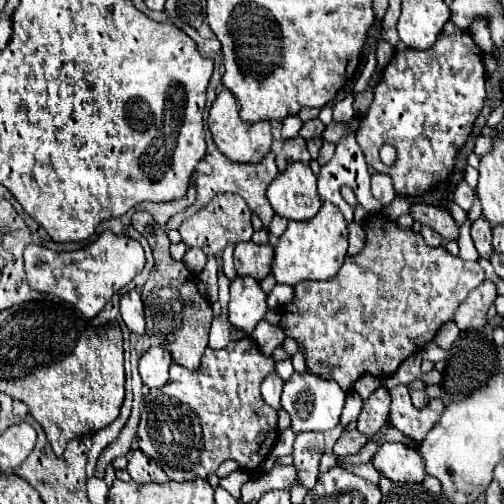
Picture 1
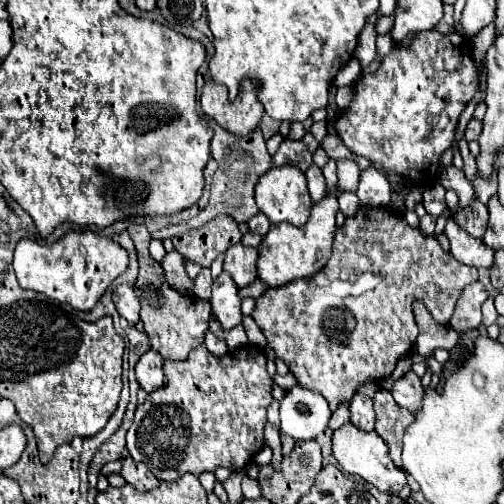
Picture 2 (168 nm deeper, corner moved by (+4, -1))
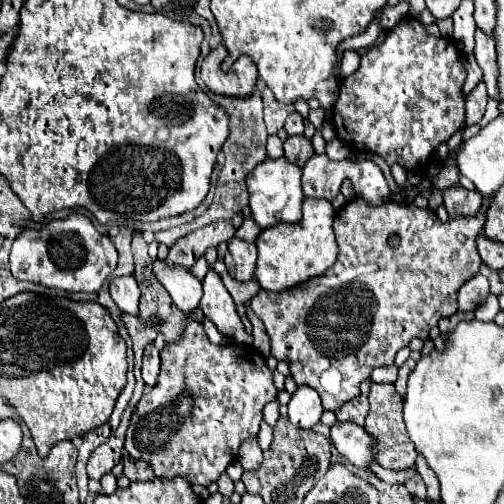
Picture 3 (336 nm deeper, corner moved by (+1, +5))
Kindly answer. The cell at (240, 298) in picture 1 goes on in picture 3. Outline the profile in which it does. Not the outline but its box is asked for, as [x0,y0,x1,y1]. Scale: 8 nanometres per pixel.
[200,269,252,345]

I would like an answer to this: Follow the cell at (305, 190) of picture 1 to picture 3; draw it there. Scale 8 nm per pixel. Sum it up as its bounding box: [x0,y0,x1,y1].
[246,157,304,229]

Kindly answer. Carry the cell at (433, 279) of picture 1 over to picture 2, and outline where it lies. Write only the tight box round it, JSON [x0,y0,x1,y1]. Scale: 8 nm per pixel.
[251,205,477,411]

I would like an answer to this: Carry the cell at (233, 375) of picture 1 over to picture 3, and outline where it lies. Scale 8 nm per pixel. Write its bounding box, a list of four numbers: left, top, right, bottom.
[124,323,278,485]

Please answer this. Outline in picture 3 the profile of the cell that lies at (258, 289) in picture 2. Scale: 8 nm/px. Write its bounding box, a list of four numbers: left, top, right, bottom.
[214,261,260,303]

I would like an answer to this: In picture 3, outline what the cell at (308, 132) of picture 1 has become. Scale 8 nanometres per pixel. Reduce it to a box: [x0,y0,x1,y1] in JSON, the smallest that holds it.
[284,113,304,135]

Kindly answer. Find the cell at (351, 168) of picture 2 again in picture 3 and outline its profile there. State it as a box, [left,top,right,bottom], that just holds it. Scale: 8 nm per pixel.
[256,199,338,291]

